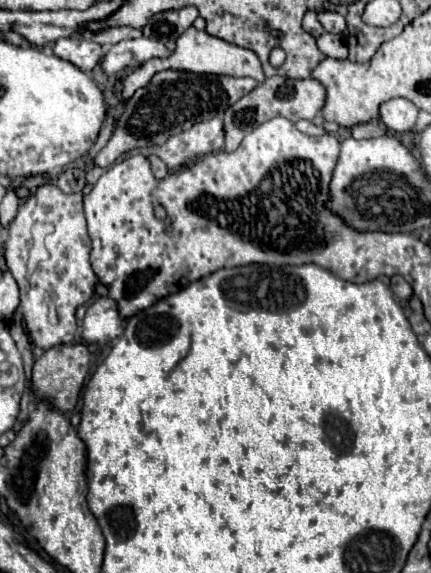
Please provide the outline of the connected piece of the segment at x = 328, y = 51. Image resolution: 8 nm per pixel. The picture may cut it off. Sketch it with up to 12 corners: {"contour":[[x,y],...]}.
{"contour":[[322,34],[316,40],[320,52],[330,58],[348,58],[344,38]]}

